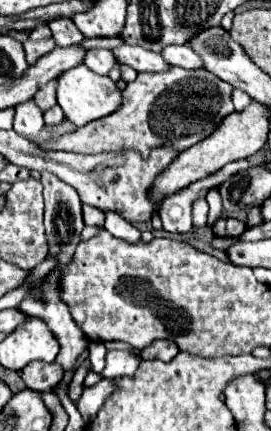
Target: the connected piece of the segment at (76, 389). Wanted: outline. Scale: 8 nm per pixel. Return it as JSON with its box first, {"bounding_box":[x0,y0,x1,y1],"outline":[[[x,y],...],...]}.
{"bounding_box":[68,358,91,404],"outline":[[[89,358],[85,359],[83,364],[76,370],[73,375],[72,381],[68,388],[70,399],[76,404],[83,392],[83,381],[90,371],[91,363]]]}

